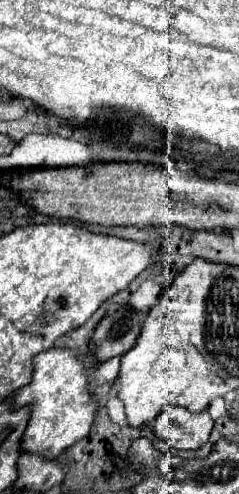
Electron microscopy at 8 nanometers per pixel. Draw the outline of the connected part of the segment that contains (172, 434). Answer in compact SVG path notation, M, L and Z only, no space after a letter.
M167 406L153 422L155 434L177 450L199 450L211 434L213 420L209 412L191 414L179 406Z

